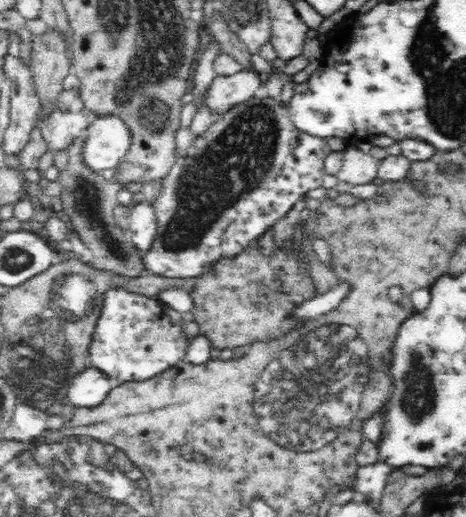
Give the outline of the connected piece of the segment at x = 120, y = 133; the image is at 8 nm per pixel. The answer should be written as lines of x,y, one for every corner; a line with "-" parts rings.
101,113
88,128
84,157
87,165
101,171
119,167
132,148
131,129
117,113

